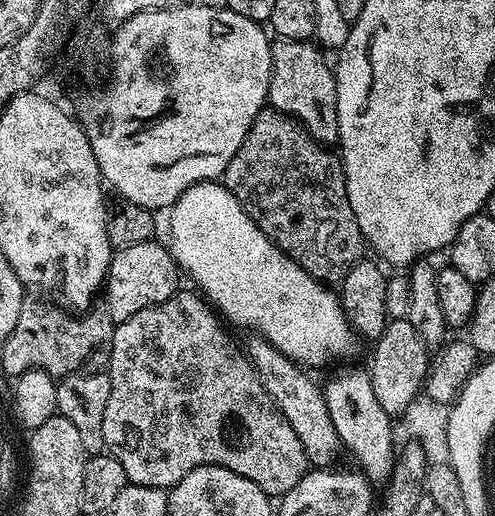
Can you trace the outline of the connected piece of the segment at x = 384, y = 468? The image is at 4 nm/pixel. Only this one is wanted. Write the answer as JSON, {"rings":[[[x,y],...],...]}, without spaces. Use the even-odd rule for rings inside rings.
{"rings":[[[364,369],[341,370],[329,383],[324,383],[323,389],[327,412],[331,412],[331,422],[335,424],[335,432],[339,432],[342,447],[357,457],[356,465],[370,483],[388,483],[395,465],[393,426],[389,423],[392,422],[390,414],[383,412],[379,400],[375,400],[373,379]]]}

